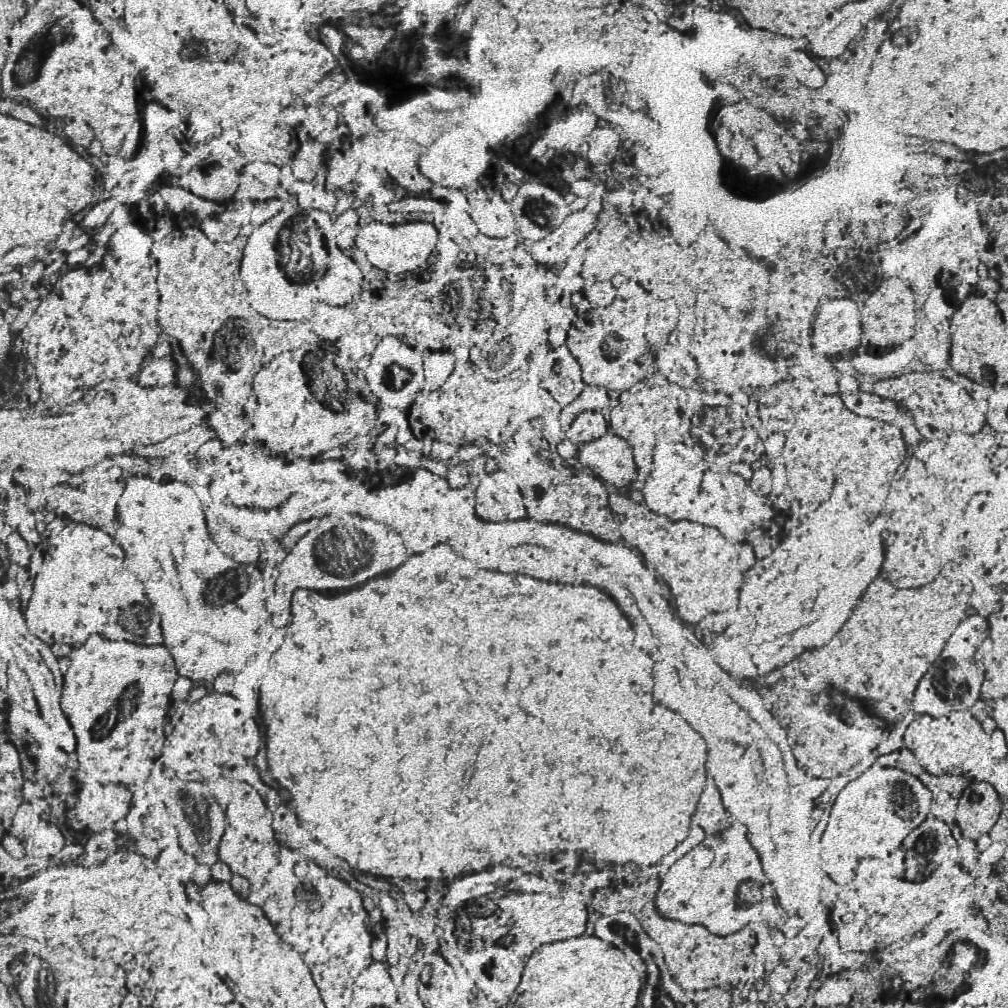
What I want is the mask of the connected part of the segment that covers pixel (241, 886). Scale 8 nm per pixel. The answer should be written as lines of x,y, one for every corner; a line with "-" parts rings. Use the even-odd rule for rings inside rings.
235,875
233,881
231,881
231,887
233,887
233,891
235,891
239,897
247,899
247,895
249,895
249,883
247,883
247,879

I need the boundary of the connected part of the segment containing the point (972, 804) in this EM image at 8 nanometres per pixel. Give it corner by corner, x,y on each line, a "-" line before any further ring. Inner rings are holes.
975,781
961,795
957,807
957,823
965,839
977,839
993,829
1001,813
1003,801
999,793
991,785

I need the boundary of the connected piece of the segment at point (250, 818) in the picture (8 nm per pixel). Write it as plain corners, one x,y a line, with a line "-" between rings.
233,781
231,783
231,799
223,807
229,827
247,835
259,843
271,843
275,837
273,831
273,813
265,805
265,801
249,789
247,783

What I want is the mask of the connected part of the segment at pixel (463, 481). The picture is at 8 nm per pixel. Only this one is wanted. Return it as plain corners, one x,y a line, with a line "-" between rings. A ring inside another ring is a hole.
455,465
455,467
449,471
447,483
449,483
449,487
453,487
453,489
463,489
463,487
467,487
469,477
471,477
471,475
469,475
469,471
467,471
465,465

